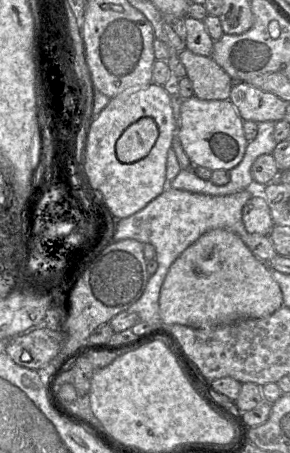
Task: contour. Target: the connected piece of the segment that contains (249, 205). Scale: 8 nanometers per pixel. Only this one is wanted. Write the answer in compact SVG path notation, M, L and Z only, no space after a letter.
M255 189L242 209L242 221L249 234L269 236L274 223L265 197Z

